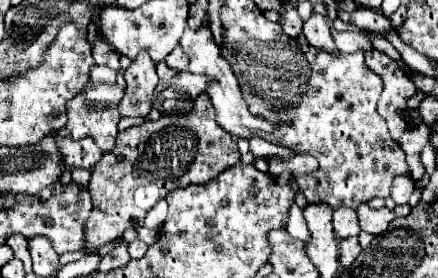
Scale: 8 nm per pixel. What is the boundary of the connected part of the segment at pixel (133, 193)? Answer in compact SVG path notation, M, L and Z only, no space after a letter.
M205 93L197 97L187 115L161 115L157 121L147 119L143 125L121 131L115 149L101 157L89 181L93 209L85 223L85 249L95 253L97 247L111 243L127 227L141 227L147 211L169 189L207 183L237 161L239 153L235 155L235 143L215 123L215 111Z

